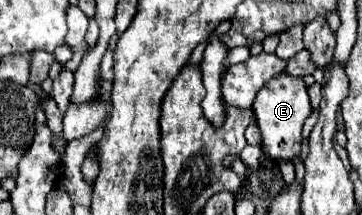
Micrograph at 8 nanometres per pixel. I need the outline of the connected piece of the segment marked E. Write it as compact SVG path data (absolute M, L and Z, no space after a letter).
M278 74L274 76L258 94L254 100L254 116L256 124L262 134L262 152L270 160L292 160L300 152L300 140L302 140L302 126L304 120L310 116L310 96L308 88L302 78L294 78L292 74Z

